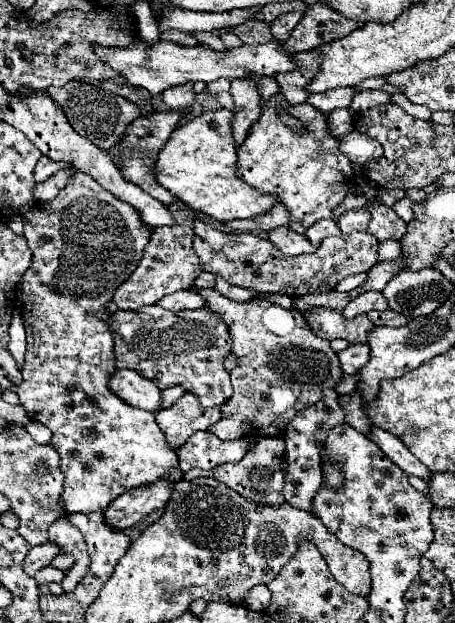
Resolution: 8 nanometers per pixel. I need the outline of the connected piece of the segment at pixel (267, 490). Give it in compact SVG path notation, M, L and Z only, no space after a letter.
M260 437L256 445L244 455L244 459L236 463L226 463L220 465L212 471L202 471L202 469L190 469L184 473L184 479L192 481L196 477L212 477L236 493L240 493L244 499L258 503L258 505L270 505L270 507L280 507L284 503L282 487L284 487L284 471L282 471L282 461L284 461L284 439L282 437Z

